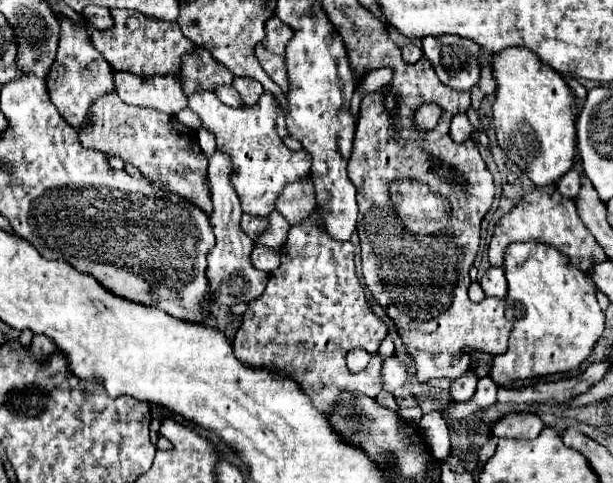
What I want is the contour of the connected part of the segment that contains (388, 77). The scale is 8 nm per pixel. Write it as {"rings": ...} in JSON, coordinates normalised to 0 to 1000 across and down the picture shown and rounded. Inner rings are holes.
{"rings":[[[635,141],[610,145],[595,159],[591,174],[581,182],[573,205],[571,234],[574,234],[577,246],[582,246],[591,201],[633,174],[639,166],[639,159],[641,149]]]}

